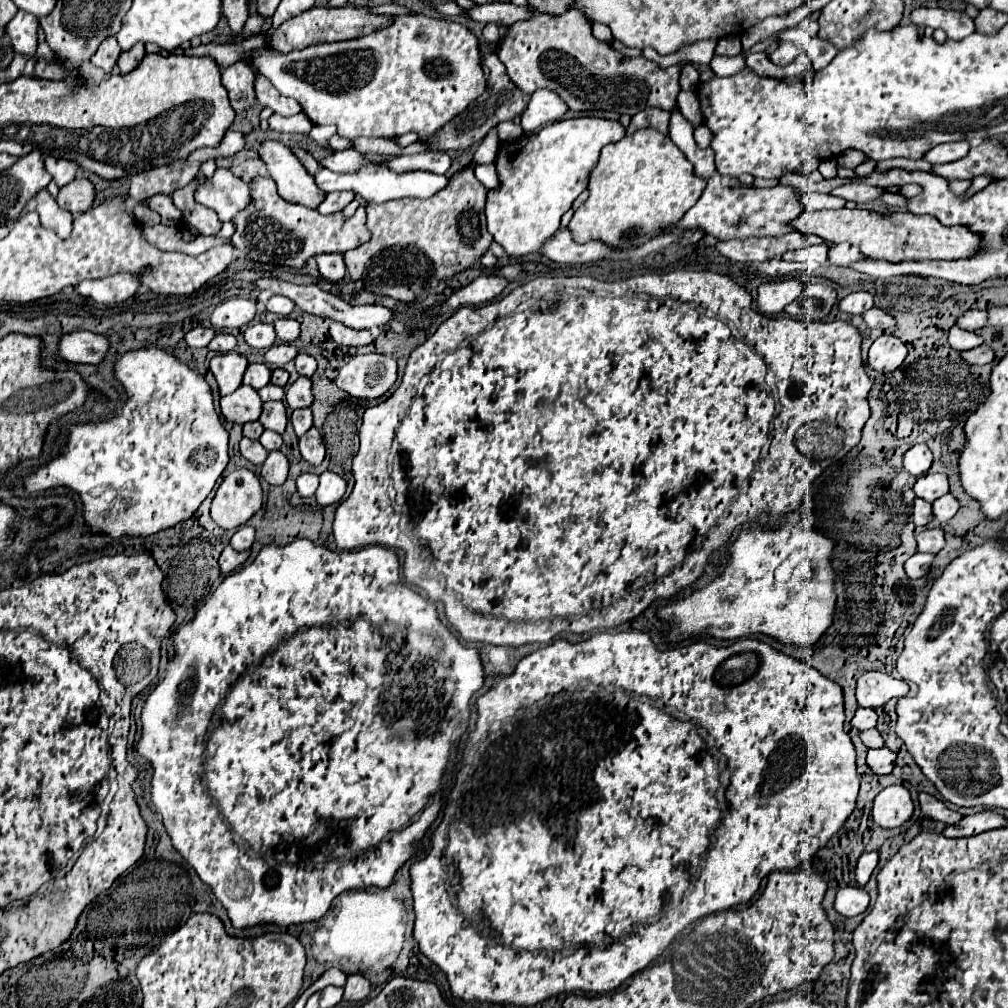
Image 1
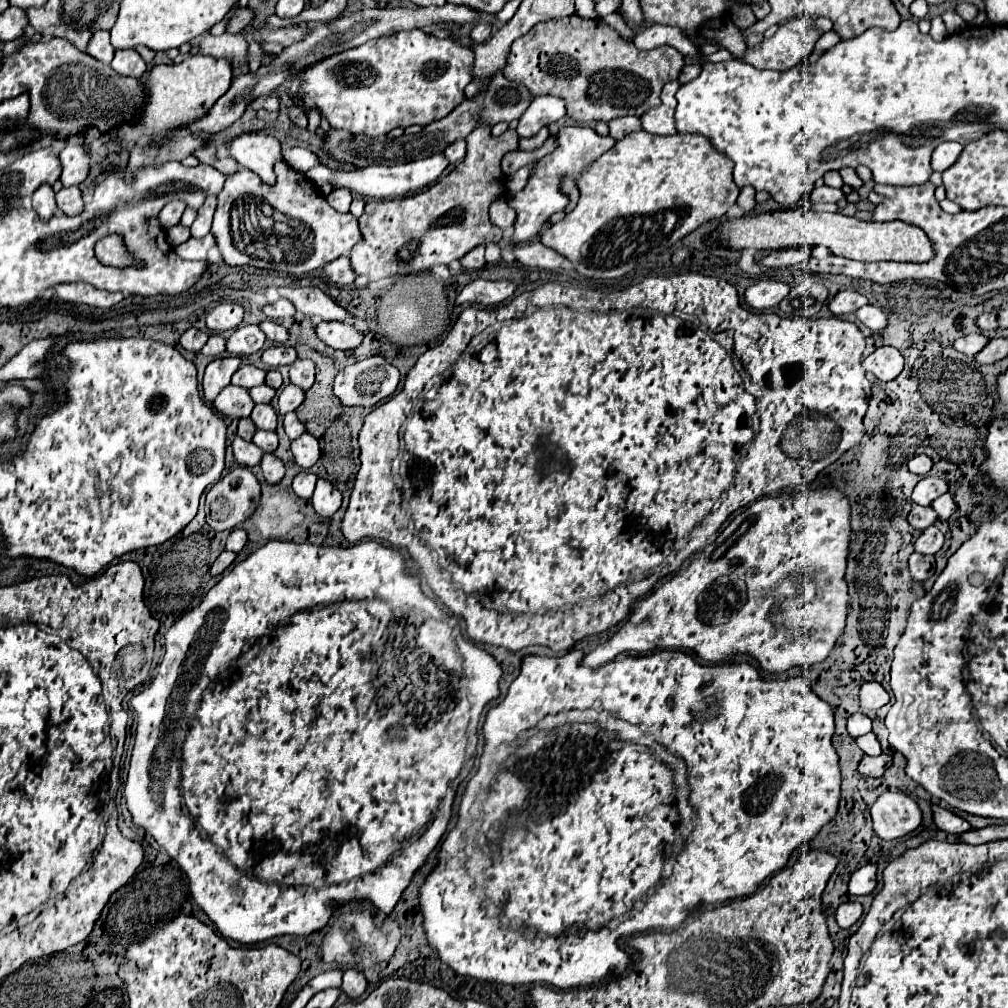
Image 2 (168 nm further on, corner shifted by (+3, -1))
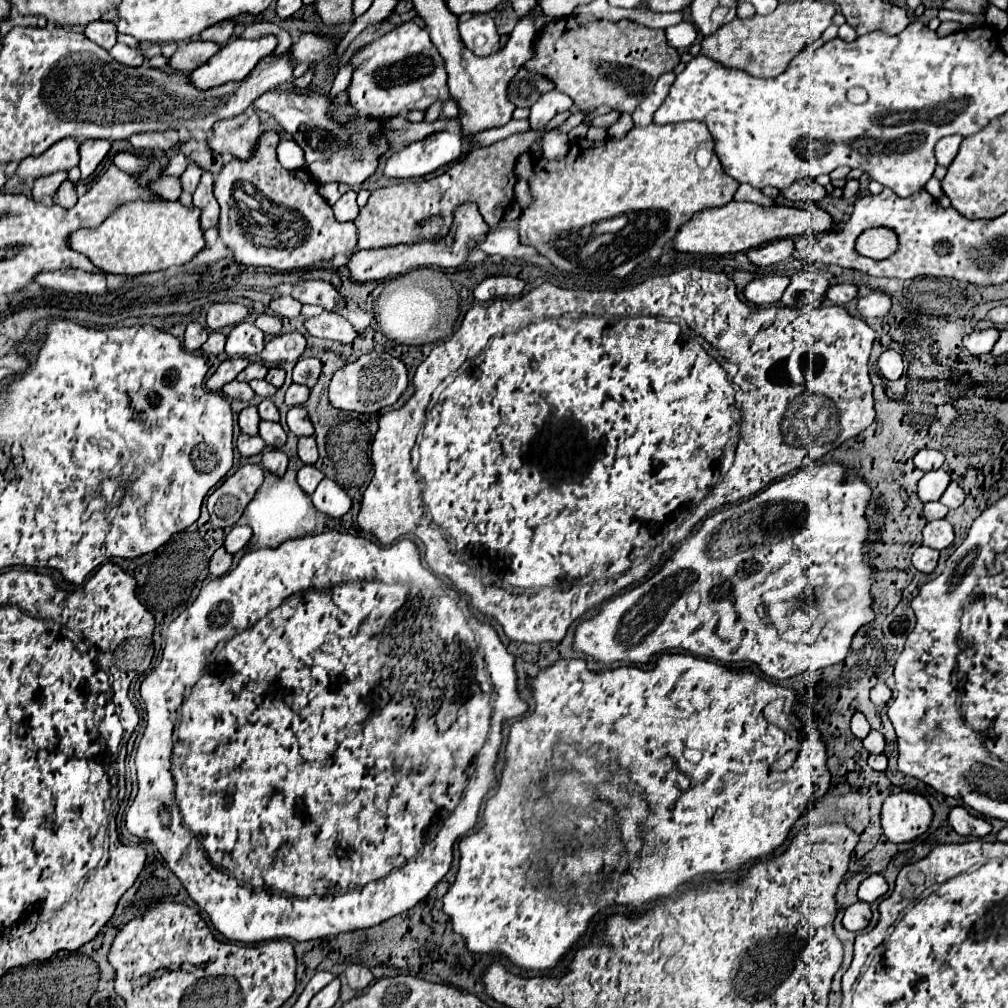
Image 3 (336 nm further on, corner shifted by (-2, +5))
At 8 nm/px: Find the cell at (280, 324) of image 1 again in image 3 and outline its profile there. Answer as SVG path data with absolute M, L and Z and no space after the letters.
M260 315L256 321L256 327L262 329L266 335L278 335L282 331L282 319L276 315Z

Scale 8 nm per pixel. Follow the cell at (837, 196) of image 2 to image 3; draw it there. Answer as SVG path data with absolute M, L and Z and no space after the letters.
M806 177L790 185L788 189L784 189L782 195L790 201L822 201L826 197L826 189L820 183L816 183L814 179Z

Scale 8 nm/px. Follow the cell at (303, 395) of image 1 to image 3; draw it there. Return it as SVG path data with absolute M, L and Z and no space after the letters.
M292 383L286 391L286 405L288 407L294 407L294 405L302 405L310 395L310 389L308 387L302 387L298 383Z

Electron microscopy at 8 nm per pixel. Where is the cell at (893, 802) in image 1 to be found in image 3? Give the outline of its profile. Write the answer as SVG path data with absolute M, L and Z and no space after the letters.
M916 791L890 795L882 805L882 831L888 841L904 843L920 837L932 821L932 807Z

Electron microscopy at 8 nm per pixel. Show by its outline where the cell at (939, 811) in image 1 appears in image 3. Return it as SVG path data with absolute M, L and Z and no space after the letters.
M954 807L948 815L948 823L958 835L964 835L964 837L984 837L992 831L988 821L970 815L964 807Z

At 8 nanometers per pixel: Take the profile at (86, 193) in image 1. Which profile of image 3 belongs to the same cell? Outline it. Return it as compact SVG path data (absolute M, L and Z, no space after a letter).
M66 179L66 181L60 185L58 193L56 193L56 203L58 203L60 207L74 207L74 205L76 205L76 199L78 199L76 187L74 187L72 181Z

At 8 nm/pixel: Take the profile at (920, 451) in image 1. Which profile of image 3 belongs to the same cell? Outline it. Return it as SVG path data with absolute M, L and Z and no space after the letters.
M922 449L916 453L914 457L914 465L922 471L934 471L940 469L944 463L944 455L940 451L932 451L932 449Z

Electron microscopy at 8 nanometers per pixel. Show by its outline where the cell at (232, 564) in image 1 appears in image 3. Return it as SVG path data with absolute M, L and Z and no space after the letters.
M220 547L212 559L210 559L210 573L212 577L220 577L224 575L232 565L232 555L228 555L228 551L224 551L224 547Z

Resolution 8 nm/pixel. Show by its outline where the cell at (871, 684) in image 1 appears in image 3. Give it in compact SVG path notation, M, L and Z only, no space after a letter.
M884 683L872 687L872 691L870 691L870 701L872 701L874 705L886 703L886 701L890 701L890 697L892 697L892 693L890 693L888 685L884 685Z

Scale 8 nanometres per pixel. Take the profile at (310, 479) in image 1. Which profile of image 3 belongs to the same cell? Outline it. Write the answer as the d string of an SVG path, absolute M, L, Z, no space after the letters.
M304 465L300 471L298 471L298 485L308 493L312 495L314 489L318 487L318 483L324 479L324 473L318 471L314 465Z

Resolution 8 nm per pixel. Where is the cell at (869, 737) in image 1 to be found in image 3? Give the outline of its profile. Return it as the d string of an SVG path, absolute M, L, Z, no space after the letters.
M870 731L862 743L870 753L882 753L884 751L884 735L880 735L878 731Z

